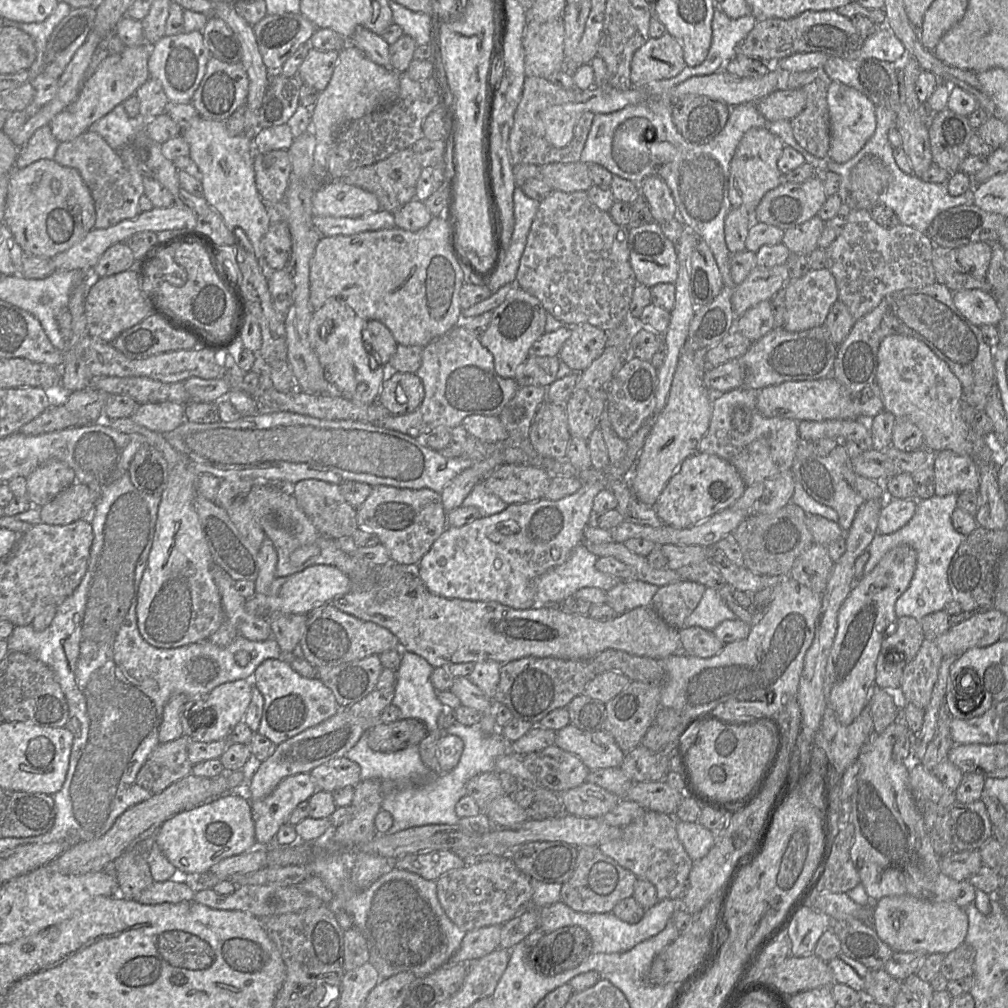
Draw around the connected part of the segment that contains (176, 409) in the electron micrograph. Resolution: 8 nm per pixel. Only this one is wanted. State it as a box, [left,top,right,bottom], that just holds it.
[130,401,186,434]

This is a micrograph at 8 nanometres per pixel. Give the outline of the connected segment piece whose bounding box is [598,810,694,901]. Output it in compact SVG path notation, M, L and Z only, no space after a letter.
M646 810L642 816L622 828L619 838L598 847L604 855L631 871L637 878L652 883L658 901L679 900L683 895L694 862L678 838L675 821L668 814Z

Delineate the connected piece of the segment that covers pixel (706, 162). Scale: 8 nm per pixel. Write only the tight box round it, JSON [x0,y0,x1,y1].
[580,5,831,292]

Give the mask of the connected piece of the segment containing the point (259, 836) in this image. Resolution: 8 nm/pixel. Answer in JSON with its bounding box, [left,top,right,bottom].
[250,773,317,847]

